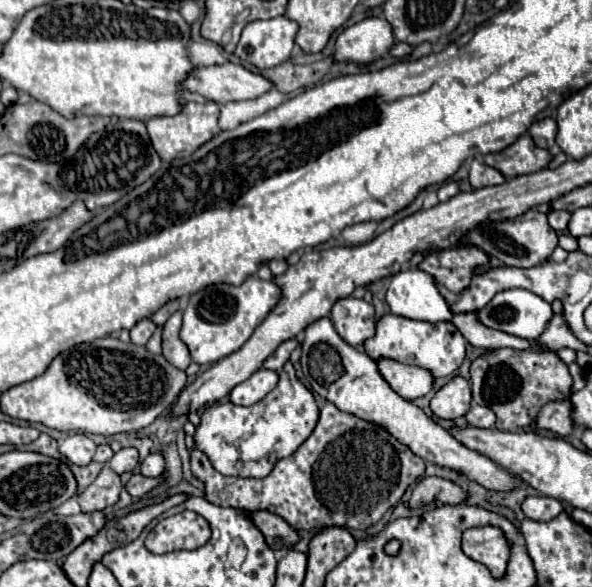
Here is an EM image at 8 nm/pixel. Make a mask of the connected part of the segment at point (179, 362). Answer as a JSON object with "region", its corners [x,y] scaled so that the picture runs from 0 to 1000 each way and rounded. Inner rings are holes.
{"region":[[[294,532],[284,549],[277,552],[277,566],[274,566],[274,606],[297,627],[314,630],[321,620],[321,600],[314,593],[314,586],[301,576],[301,562],[307,555],[307,532]]]}

